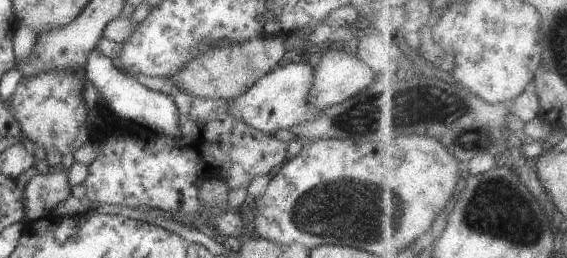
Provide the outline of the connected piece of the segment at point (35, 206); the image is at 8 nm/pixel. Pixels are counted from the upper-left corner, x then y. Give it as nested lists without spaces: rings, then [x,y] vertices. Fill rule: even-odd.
[[[68,170],[49,171],[46,175],[32,177],[23,191],[26,223],[44,218],[62,201],[71,196]]]

